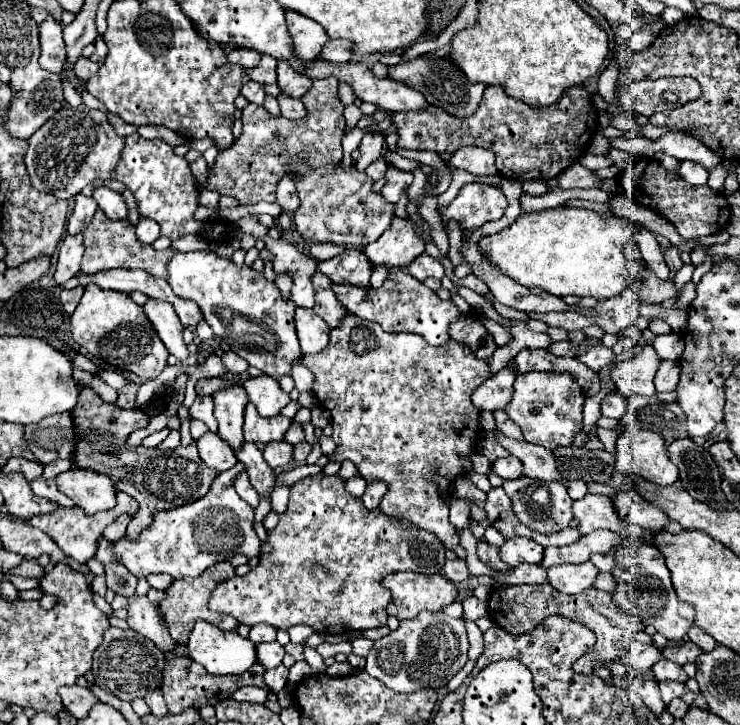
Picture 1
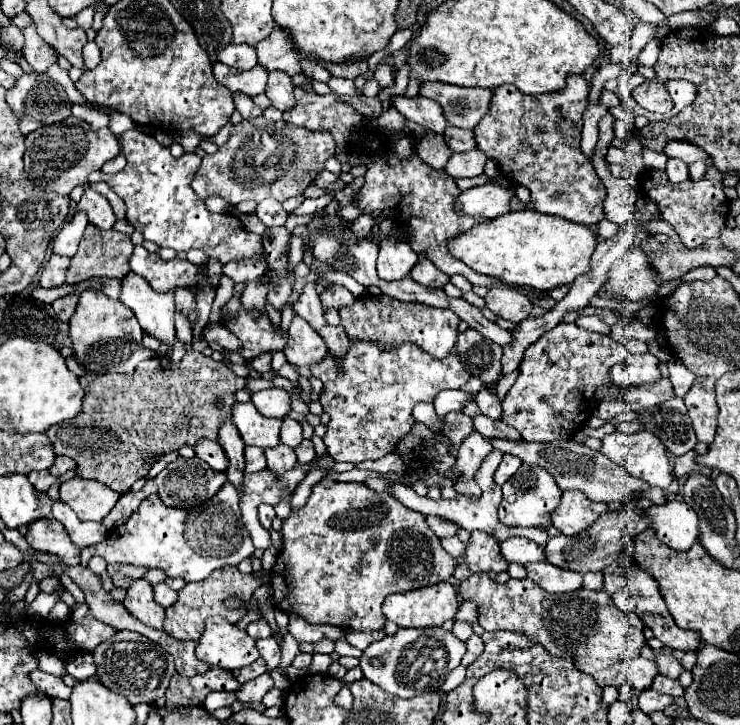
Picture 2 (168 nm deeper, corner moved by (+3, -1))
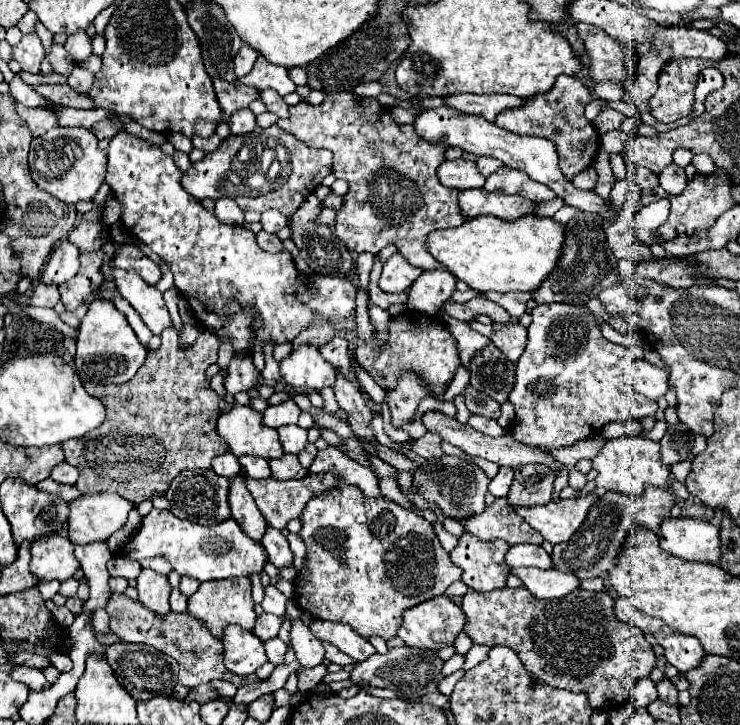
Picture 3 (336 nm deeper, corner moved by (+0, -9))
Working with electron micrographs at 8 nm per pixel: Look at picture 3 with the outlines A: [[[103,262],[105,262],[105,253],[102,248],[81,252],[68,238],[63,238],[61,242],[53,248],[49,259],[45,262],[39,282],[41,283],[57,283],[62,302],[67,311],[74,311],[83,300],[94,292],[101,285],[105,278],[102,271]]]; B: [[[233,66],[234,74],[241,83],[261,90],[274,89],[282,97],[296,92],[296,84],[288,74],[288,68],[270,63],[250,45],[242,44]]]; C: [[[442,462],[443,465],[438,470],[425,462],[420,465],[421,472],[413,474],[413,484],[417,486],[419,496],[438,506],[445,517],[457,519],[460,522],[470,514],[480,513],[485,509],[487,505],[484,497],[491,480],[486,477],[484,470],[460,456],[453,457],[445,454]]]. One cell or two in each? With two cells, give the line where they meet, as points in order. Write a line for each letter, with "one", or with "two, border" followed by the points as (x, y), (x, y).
A: two, border (81, 252), (78, 256), (78, 270), (73, 276), (58, 285)
B: two, border (258, 53), (250, 70), (238, 79)
C: one

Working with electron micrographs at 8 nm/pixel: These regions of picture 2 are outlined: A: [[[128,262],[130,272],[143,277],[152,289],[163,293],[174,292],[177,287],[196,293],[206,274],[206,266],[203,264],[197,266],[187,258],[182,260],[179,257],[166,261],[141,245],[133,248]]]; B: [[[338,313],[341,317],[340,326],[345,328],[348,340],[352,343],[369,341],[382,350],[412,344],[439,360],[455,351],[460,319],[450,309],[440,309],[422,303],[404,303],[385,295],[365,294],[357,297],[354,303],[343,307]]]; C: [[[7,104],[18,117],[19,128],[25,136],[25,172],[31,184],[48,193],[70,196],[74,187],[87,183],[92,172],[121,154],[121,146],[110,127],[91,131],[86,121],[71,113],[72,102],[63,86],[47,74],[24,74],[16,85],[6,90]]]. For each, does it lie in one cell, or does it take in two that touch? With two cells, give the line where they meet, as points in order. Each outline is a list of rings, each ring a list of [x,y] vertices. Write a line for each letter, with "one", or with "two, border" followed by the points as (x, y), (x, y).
A: one
B: one
C: two, border (71, 115), (52, 124), (39, 126), (25, 136)

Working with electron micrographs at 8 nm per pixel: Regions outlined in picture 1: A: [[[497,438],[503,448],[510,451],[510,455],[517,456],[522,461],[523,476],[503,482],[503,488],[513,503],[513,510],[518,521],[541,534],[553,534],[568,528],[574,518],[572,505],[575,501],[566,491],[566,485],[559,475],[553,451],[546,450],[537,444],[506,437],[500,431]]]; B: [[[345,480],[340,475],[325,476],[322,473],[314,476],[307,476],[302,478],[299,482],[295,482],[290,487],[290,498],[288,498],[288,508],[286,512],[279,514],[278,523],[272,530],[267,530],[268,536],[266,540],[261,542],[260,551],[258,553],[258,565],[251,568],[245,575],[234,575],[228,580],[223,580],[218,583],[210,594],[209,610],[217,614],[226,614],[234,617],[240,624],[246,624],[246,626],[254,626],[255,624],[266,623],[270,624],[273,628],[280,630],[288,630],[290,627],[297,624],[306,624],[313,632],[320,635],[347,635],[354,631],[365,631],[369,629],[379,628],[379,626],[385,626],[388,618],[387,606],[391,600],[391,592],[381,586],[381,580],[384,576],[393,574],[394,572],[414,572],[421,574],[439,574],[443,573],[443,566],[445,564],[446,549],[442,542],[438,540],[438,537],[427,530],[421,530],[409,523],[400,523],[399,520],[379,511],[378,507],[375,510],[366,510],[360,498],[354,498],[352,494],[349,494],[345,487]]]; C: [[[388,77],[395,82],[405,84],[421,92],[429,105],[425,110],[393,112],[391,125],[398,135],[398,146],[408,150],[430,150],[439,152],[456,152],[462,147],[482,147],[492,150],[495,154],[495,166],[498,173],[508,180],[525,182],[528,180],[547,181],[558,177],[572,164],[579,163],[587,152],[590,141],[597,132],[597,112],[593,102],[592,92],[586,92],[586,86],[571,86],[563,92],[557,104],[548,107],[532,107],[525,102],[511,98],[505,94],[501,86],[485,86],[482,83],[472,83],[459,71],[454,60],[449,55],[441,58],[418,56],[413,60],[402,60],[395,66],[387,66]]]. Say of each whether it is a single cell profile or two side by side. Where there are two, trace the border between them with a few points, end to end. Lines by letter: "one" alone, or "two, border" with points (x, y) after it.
A: two, border (523, 475), (525, 474), (531, 478), (543, 481), (562, 482)
B: one
C: two, border (487, 86), (483, 90), (477, 108), (471, 115), (458, 116), (437, 105), (429, 105)

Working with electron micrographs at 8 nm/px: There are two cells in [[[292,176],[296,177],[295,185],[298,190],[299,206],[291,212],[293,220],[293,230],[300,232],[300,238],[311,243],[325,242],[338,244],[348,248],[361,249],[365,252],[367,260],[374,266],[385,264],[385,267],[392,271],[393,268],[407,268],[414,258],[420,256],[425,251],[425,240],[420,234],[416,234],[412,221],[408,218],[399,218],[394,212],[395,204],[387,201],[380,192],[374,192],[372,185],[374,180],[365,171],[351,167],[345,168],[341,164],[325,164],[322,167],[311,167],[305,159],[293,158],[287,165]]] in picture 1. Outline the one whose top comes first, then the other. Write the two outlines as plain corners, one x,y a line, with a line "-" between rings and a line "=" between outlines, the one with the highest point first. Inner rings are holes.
293,158
287,165
287,169
290,170
292,176
296,177
295,185
298,190
299,206
291,212
291,218
293,220
293,230
300,232
300,238
311,243
325,242
332,244
338,244
339,246
345,246
348,248
361,249
367,246
367,244
374,243
382,233
388,229
391,220
396,216
394,212
395,204
387,201
380,192
374,192
372,185
374,180
366,174
365,171
355,169
351,167
345,168
341,164
325,164
322,167
311,167
310,163
307,163
305,159
=
395,216
382,236
363,248
367,260
375,267
385,264
390,271
397,267
407,268
414,258
425,252
425,240
416,234
412,223
408,218

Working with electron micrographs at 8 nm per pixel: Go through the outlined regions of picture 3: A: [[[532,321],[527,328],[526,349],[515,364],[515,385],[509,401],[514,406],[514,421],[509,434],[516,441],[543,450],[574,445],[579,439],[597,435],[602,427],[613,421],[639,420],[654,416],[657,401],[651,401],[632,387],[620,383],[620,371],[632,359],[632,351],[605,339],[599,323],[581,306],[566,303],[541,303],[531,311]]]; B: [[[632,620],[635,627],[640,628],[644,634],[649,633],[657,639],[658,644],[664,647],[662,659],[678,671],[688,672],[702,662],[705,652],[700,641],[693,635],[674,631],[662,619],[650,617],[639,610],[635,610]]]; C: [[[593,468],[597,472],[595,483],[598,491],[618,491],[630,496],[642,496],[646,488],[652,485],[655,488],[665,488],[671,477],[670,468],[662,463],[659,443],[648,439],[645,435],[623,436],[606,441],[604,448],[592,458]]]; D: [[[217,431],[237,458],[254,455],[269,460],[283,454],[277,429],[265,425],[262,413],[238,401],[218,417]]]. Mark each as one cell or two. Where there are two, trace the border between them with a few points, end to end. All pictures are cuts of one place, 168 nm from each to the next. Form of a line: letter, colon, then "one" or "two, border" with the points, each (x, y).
A: one
B: one
C: one
D: one

